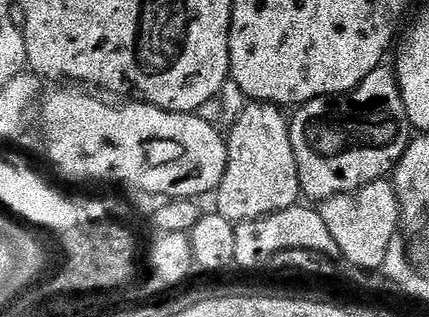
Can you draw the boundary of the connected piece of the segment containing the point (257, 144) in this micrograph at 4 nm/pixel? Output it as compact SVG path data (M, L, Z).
M259 102L245 103L240 117L232 124L232 129L226 132L228 146L228 161L222 174L222 182L214 193L215 211L220 213L231 224L247 224L250 220L261 220L275 212L287 208L295 208L301 203L300 179L298 178L298 162L292 145L292 125L289 117L284 117L285 109L278 104L262 104Z

